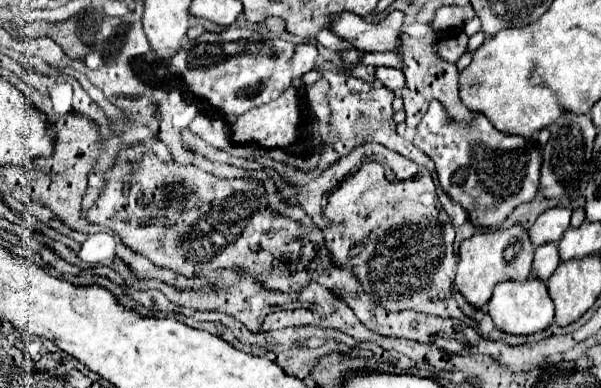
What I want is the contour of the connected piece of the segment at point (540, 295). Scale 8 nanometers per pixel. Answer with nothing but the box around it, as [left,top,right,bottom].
[486,277,554,335]

